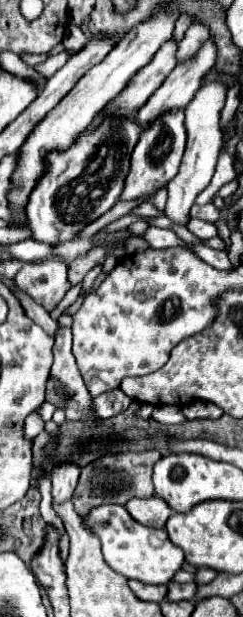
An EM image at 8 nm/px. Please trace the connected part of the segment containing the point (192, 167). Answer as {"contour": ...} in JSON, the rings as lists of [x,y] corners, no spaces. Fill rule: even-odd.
{"contour":[[[211,80],[207,84],[203,84],[195,98],[191,100],[191,106],[187,106],[185,110],[185,128],[187,128],[187,148],[185,148],[185,156],[179,168],[179,174],[167,184],[169,190],[169,198],[167,198],[167,208],[165,208],[165,216],[169,220],[173,220],[175,224],[187,226],[189,222],[189,210],[197,198],[199,192],[203,192],[215,172],[215,164],[217,164],[217,156],[223,148],[223,140],[221,140],[221,110],[225,106],[225,94],[227,94],[227,84],[221,80]]]}

